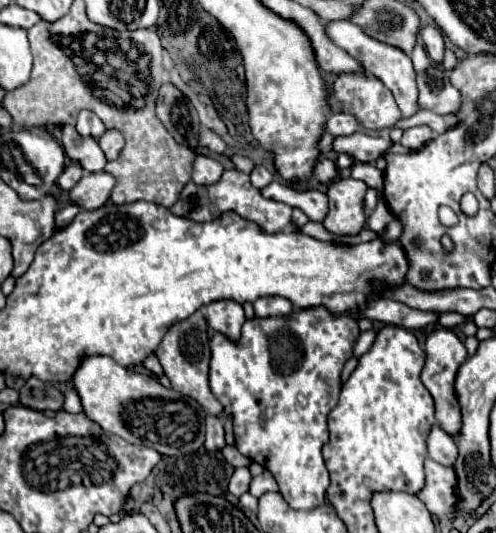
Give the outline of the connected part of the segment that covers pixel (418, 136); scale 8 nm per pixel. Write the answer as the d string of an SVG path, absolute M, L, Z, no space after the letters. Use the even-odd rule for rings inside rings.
M427 125L411 127L411 129L405 129L405 131L403 131L401 145L409 147L409 149L417 149L417 147L421 147L423 143L427 143L431 137L433 137L433 131L431 131Z

